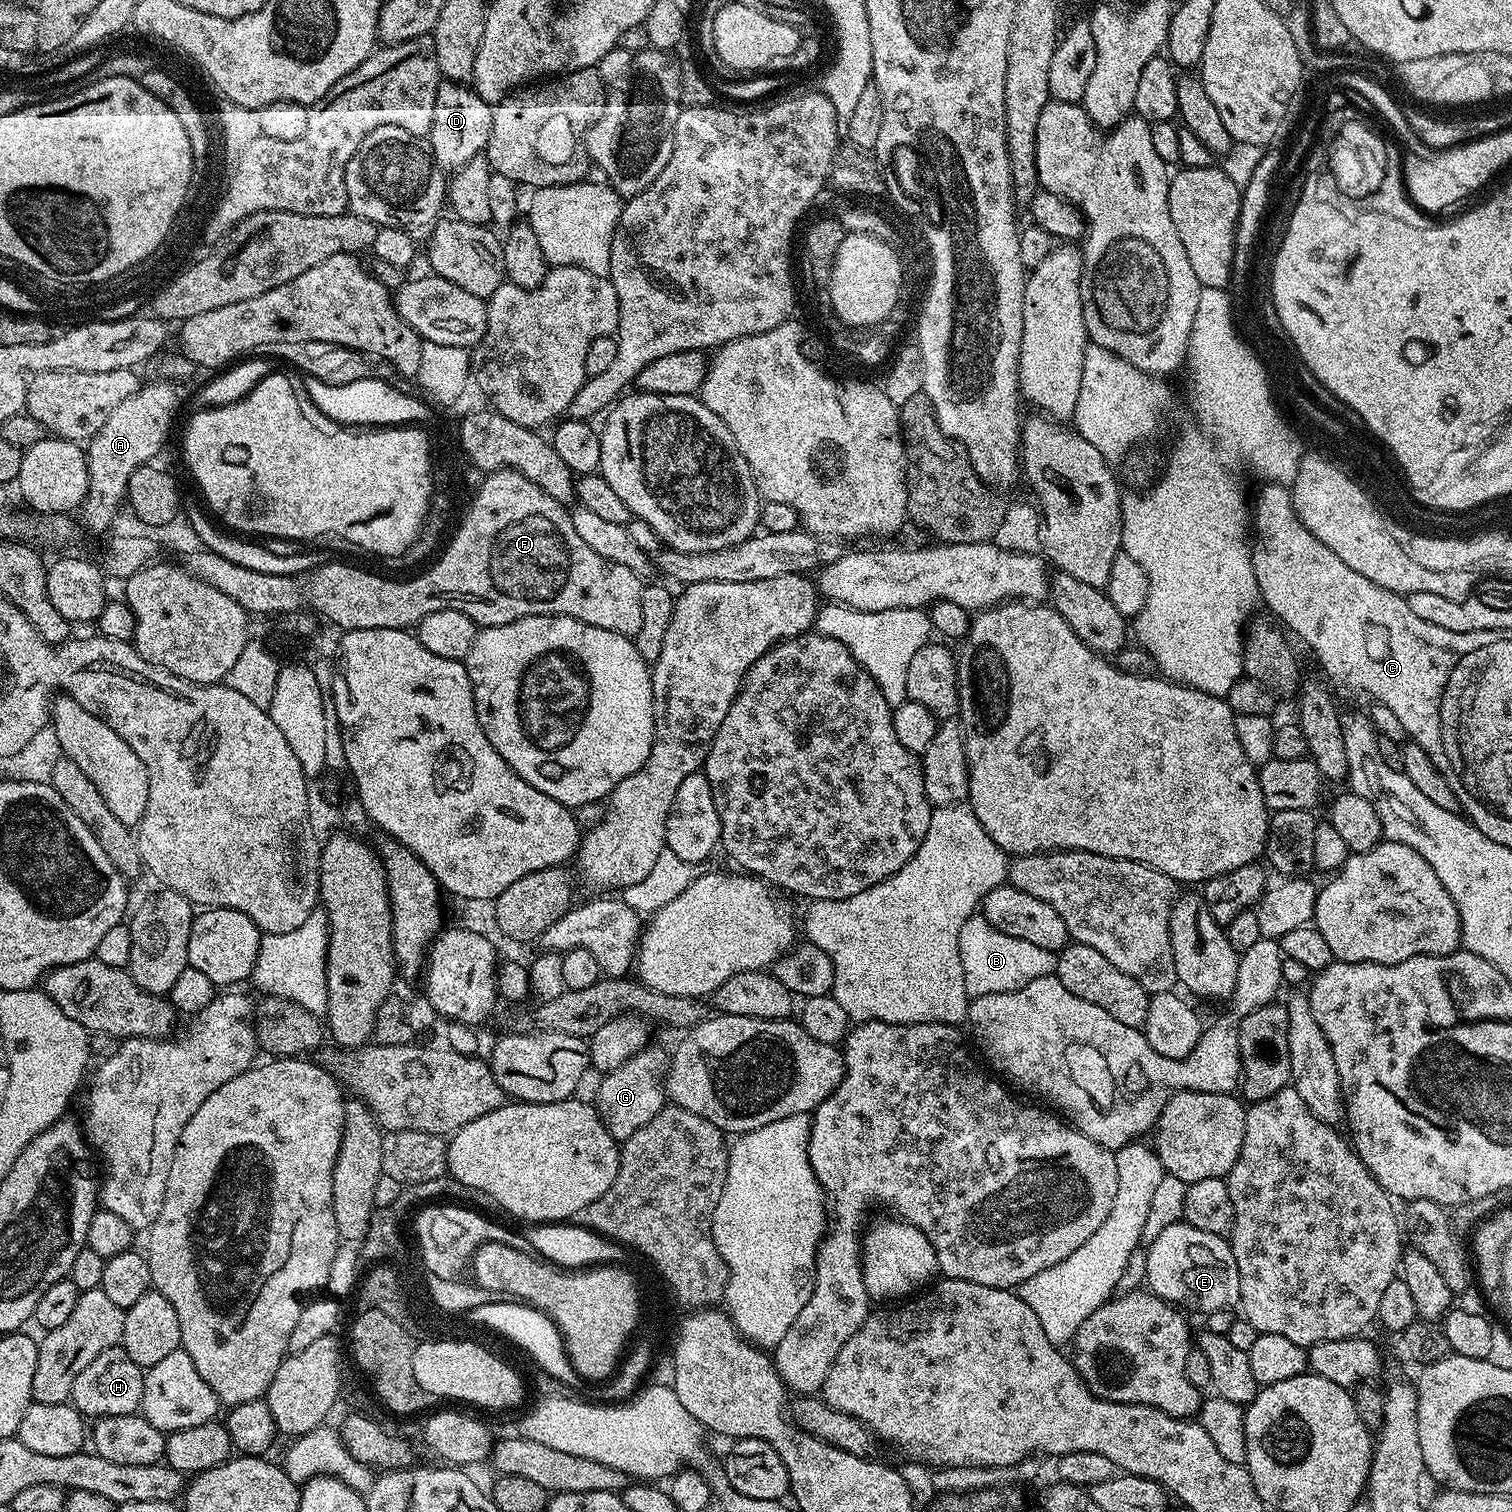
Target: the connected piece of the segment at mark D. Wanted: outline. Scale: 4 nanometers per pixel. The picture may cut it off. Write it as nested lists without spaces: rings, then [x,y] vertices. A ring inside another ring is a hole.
[[[441,79],[434,98],[434,122],[430,122],[426,137],[426,143],[441,170],[451,174],[487,149],[492,110],[493,105],[483,100],[467,83]]]

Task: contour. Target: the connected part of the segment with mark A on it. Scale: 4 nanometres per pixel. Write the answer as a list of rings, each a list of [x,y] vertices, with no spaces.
[[[145,383],[137,392],[130,394],[106,418],[102,430],[87,441],[88,493],[80,505],[79,515],[84,515],[84,524],[92,532],[104,532],[112,524],[120,504],[125,503],[128,494],[130,474],[134,470],[151,465],[152,460],[164,448],[168,431],[172,428],[172,415],[176,412],[176,392],[171,383]]]

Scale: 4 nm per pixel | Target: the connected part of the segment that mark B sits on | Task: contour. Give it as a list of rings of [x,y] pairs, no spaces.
[[[973,914],[962,926],[960,953],[966,990],[972,998],[1013,992],[1026,986],[1026,982],[1034,982],[1034,978],[1053,975],[1056,970],[1057,953],[1042,950],[1042,946],[1034,946],[1031,942],[1022,942],[1022,938],[1006,934],[995,928],[983,914]]]

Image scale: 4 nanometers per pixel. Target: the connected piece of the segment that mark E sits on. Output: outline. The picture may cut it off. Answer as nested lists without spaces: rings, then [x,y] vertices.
[[[1181,1222],[1166,1226],[1166,1230],[1162,1230],[1147,1247],[1144,1272],[1148,1275],[1147,1287],[1153,1296],[1160,1296],[1184,1310],[1193,1308],[1199,1314],[1239,1305],[1238,1262],[1234,1262],[1231,1243],[1224,1236]]]

